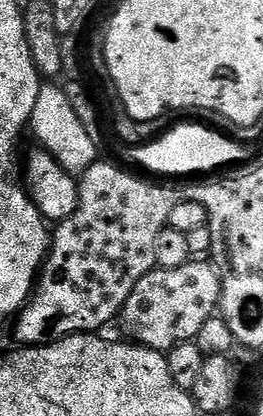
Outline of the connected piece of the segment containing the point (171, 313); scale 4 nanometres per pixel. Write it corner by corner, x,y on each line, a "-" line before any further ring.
191,260
172,270
151,268
148,276
132,288
132,296
128,296
122,309
120,323
126,329
125,337
131,343
163,352
181,342
195,341
200,328
215,317
222,301
222,279
217,269
207,262

